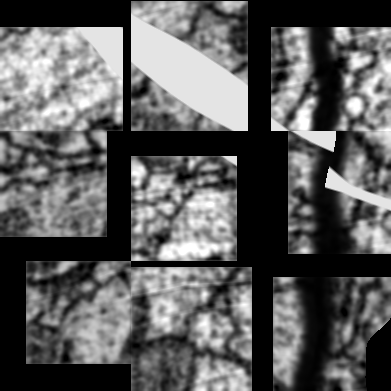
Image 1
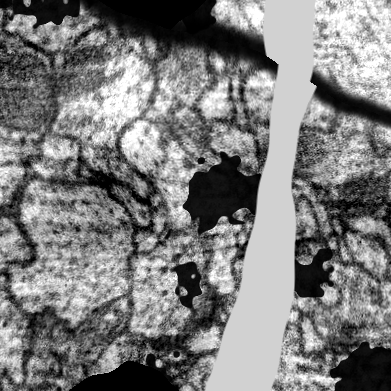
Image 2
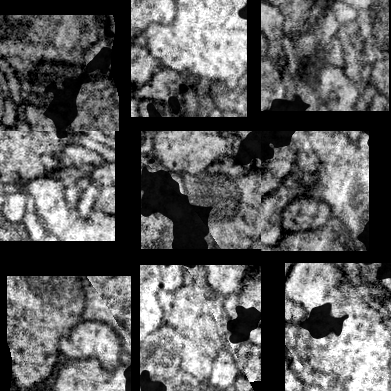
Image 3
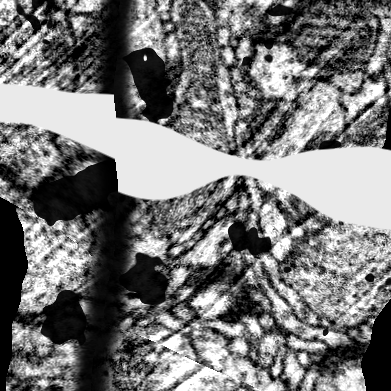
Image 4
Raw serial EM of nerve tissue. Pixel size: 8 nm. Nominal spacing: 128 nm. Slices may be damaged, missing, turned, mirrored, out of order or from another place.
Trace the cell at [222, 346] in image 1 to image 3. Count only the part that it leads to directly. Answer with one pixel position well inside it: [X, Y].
[91, 339]

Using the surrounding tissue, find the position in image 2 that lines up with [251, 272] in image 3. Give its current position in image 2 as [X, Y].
[237, 263]

